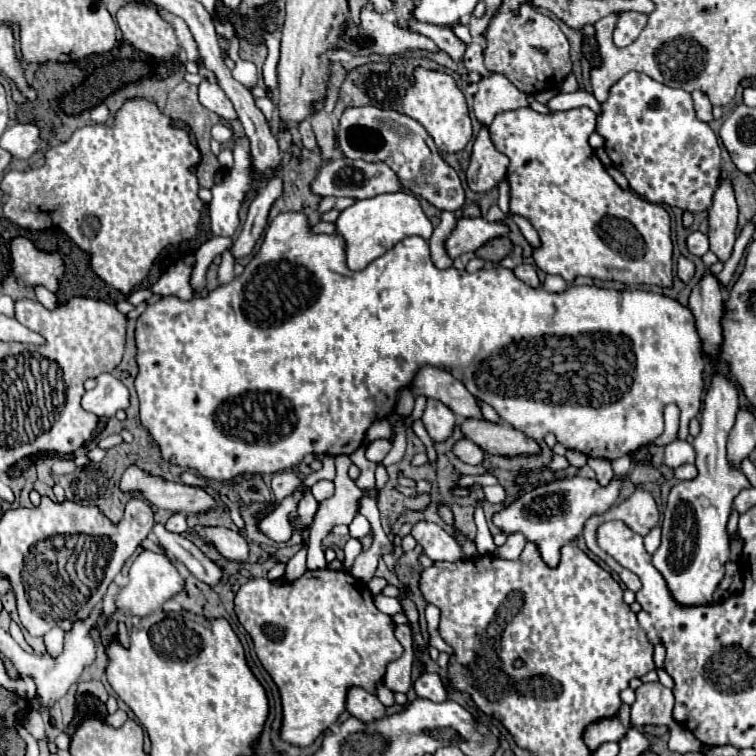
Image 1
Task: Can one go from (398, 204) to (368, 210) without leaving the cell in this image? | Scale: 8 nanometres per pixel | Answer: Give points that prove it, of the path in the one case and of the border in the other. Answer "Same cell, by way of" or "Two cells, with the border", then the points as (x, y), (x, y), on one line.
Same cell, by way of (384, 214)

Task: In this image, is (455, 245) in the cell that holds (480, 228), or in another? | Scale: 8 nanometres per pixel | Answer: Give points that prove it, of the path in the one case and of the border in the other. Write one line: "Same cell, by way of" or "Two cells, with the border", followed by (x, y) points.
Same cell, by way of (463, 228)

